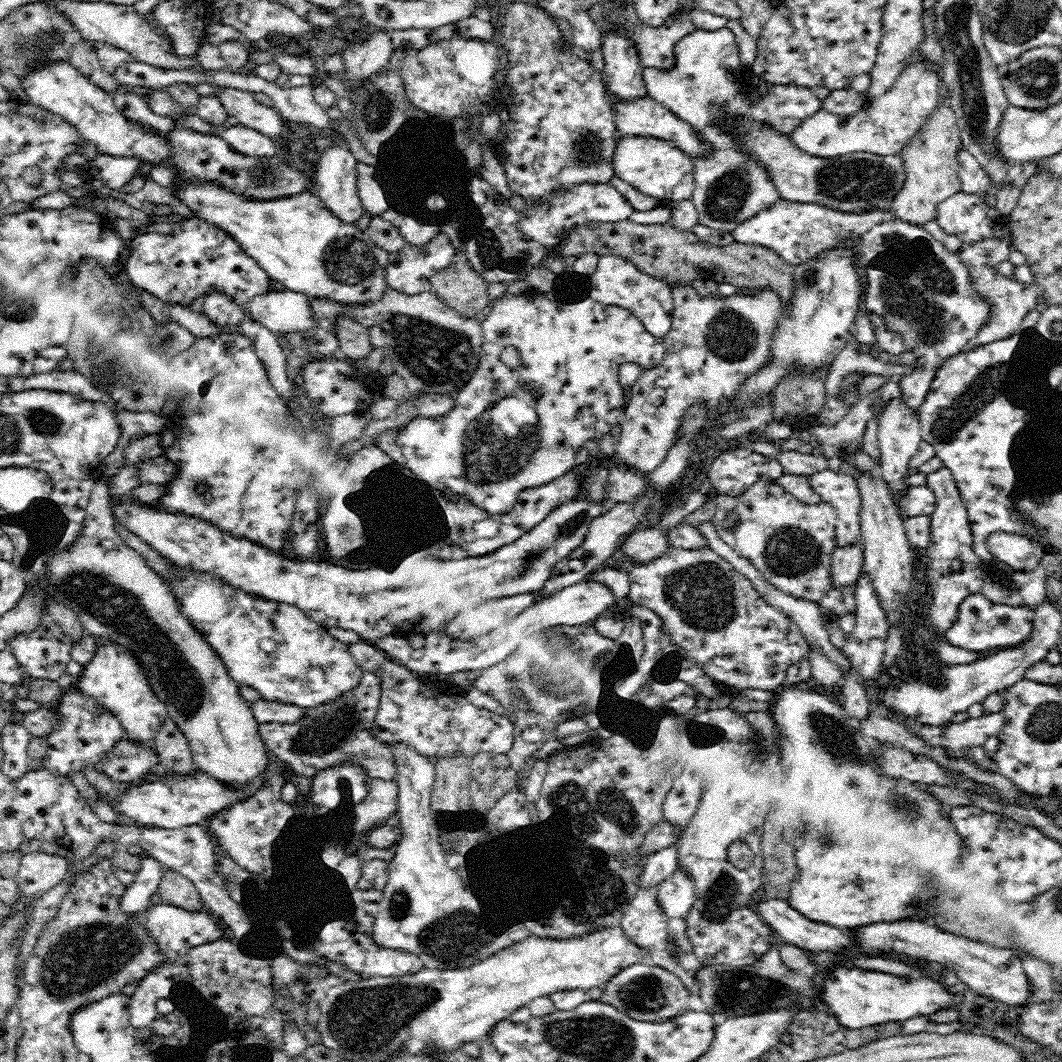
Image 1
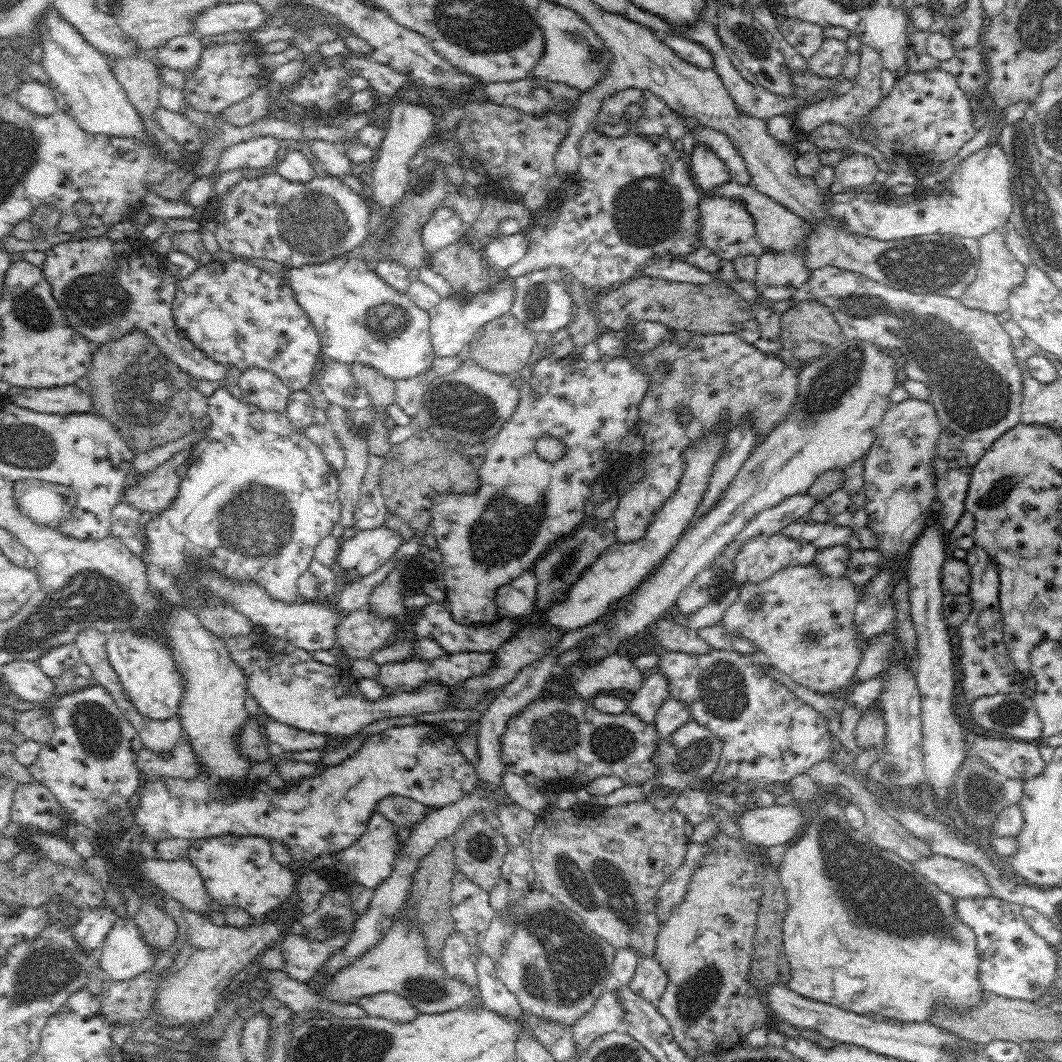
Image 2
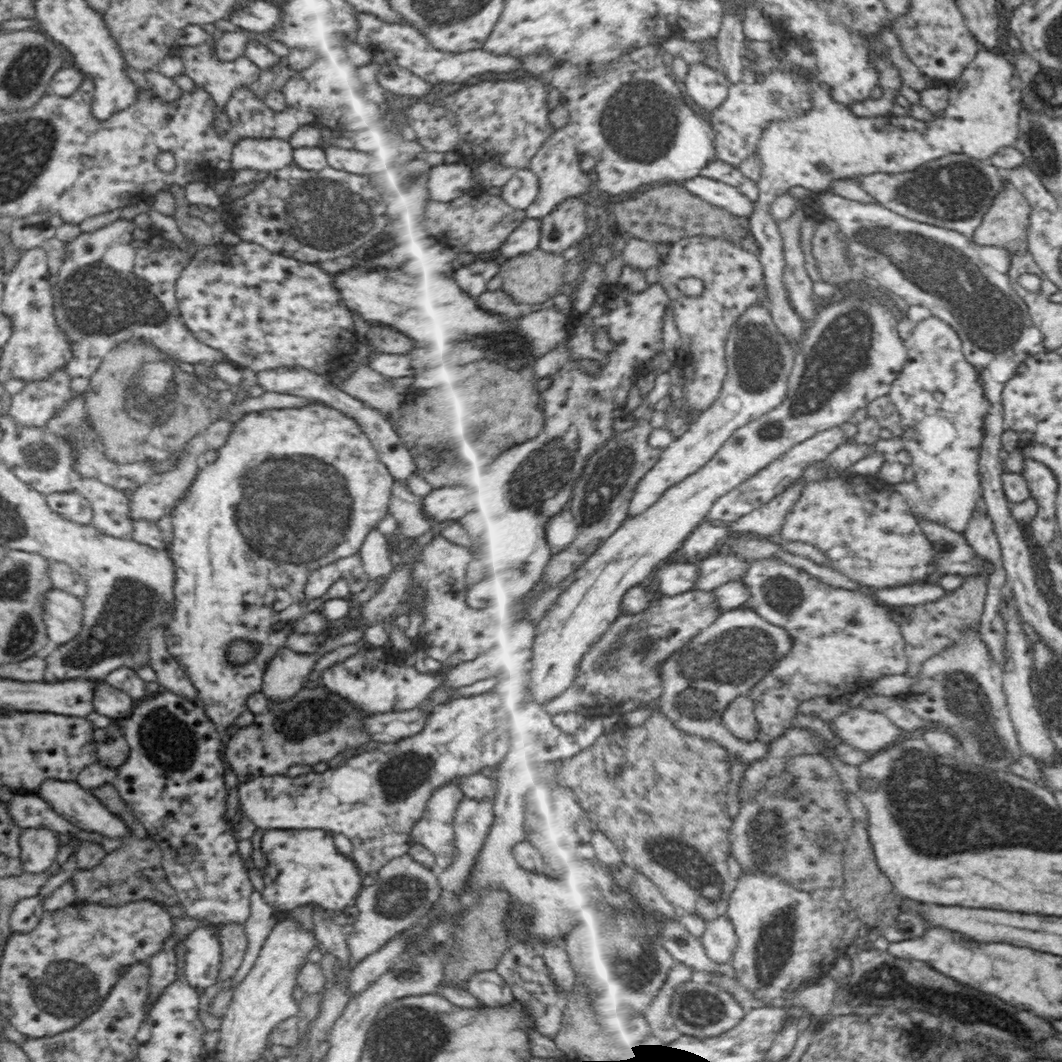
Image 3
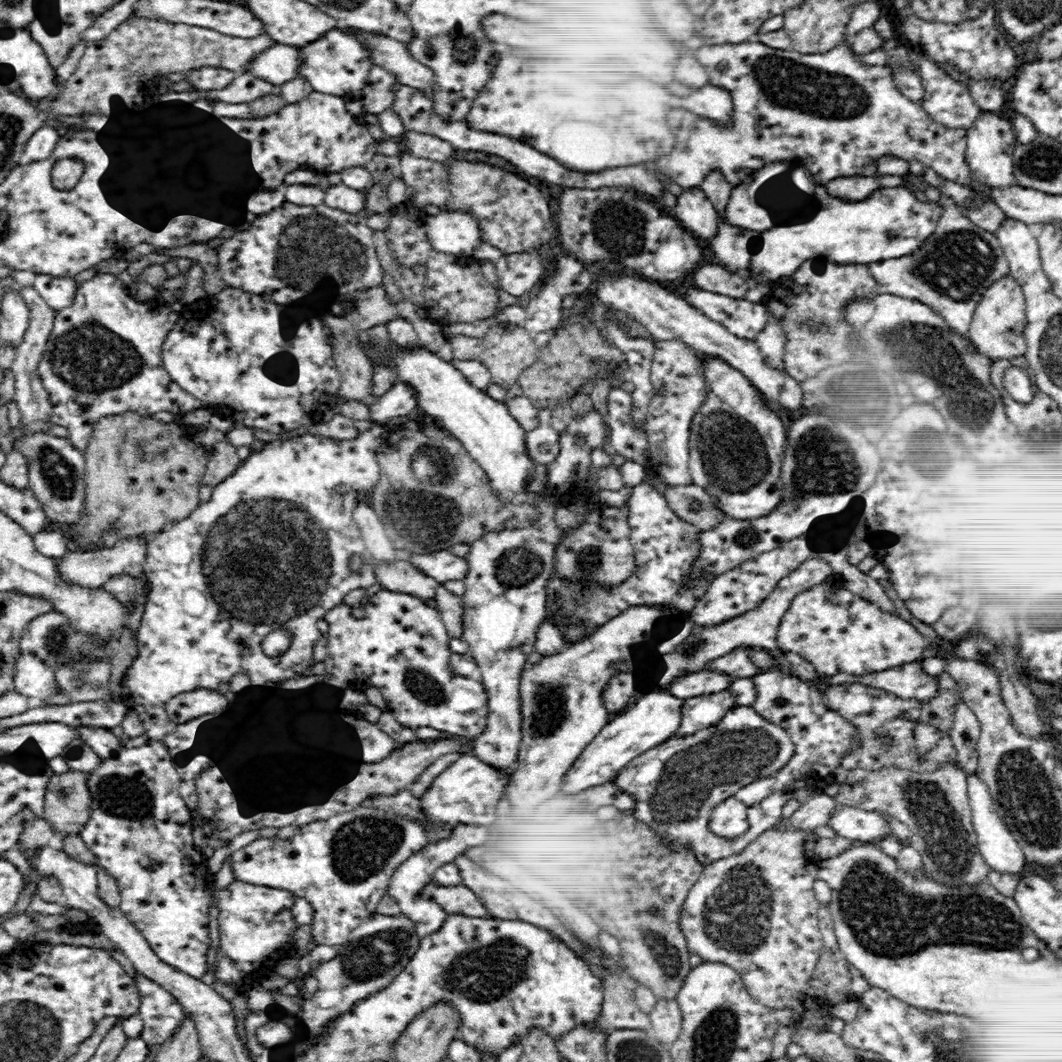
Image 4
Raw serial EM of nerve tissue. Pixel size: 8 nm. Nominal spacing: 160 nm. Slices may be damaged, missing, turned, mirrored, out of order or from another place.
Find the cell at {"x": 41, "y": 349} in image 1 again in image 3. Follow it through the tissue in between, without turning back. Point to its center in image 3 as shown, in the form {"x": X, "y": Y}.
{"x": 35, "y": 348}

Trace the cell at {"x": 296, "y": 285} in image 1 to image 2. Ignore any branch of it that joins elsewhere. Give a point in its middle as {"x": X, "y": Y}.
{"x": 359, "y": 320}

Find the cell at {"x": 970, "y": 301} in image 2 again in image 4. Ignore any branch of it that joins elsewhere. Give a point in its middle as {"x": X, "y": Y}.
{"x": 998, "y": 331}

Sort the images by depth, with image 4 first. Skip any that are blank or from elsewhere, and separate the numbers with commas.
4, 3, 2, 1

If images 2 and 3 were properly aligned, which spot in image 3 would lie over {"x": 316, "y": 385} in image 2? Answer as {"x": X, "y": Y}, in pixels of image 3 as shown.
{"x": 345, "y": 360}

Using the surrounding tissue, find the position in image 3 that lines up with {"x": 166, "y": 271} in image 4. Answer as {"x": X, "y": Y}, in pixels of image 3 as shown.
{"x": 184, "y": 220}

